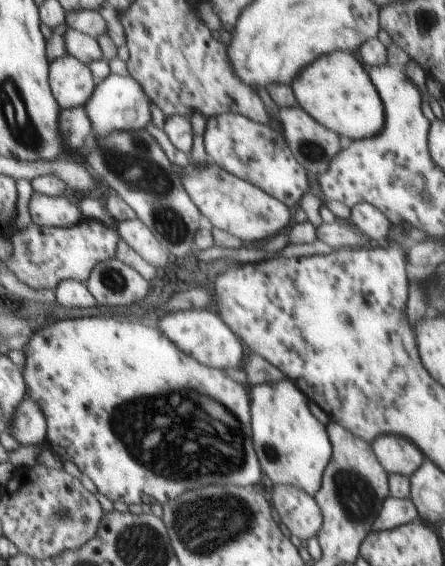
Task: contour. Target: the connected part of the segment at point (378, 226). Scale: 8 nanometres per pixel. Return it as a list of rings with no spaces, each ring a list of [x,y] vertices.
[[[361,203],[351,209],[350,221],[368,239],[386,240],[391,233],[392,221],[388,221],[384,214],[385,212],[373,204]]]

